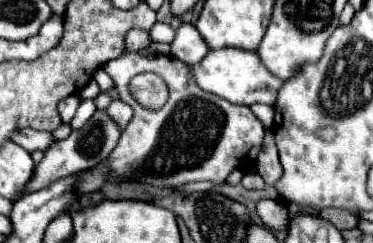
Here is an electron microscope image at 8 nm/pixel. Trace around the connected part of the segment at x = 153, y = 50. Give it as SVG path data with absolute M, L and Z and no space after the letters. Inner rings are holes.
M152 42L147 48L138 51L143 56L150 56L154 54L169 54L170 45L165 43Z

